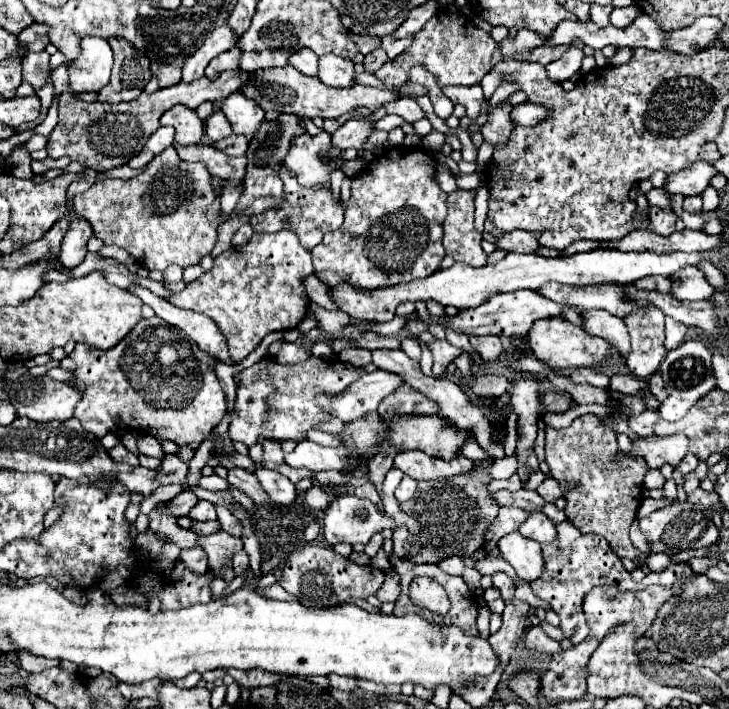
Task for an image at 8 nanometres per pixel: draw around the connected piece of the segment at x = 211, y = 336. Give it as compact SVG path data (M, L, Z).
M130 284L128 292L132 292L144 304L148 304L158 314L158 318L166 320L168 324L172 324L172 326L184 330L188 336L192 336L192 340L196 340L200 350L216 356L218 360L222 360L226 364L234 364L228 356L228 346L226 346L224 336L220 334L220 328L216 328L216 324L212 320L208 320L208 316L200 316L198 312L188 312L188 310L176 308L176 306L168 304L168 300L152 294L148 288L142 288L140 284Z

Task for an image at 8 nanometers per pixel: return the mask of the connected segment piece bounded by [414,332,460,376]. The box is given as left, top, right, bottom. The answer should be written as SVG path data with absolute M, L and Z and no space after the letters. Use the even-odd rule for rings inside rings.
M422 332L422 334L414 336L414 338L416 338L418 342L422 342L422 344L426 344L426 346L432 350L432 356L434 356L432 372L434 372L434 376L444 374L446 366L454 360L454 356L460 354L460 348L452 346L450 342L442 342L442 340L436 340L436 338L432 338L432 336L428 336L428 342L426 342L426 332Z

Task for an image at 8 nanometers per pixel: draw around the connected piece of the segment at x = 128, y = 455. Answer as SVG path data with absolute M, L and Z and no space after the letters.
M118 442L114 448L108 450L108 456L112 456L112 460L116 462L126 462L126 464L138 464L138 456L132 454L128 448L124 448L122 442Z

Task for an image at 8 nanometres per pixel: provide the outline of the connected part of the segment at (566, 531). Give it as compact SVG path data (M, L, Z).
M560 522L556 524L556 540L542 544L542 552L544 552L544 562L546 562L546 570L544 576L540 576L540 580L534 580L530 586L534 590L536 596L544 598L546 602L552 604L552 610L560 616L560 628L564 632L564 636L572 642L578 644L588 636L588 624L582 610L582 600L584 594L598 586L598 584L610 584L616 586L621 592L634 592L634 590L642 590L650 584L662 584L666 588L674 586L676 582L686 582L692 578L692 568L686 562L678 562L678 564L670 564L666 570L662 572L650 572L642 582L634 582L630 572L622 566L620 558L612 552L612 548L608 546L608 542L602 536L596 534L582 534L578 528L574 528L570 522Z

